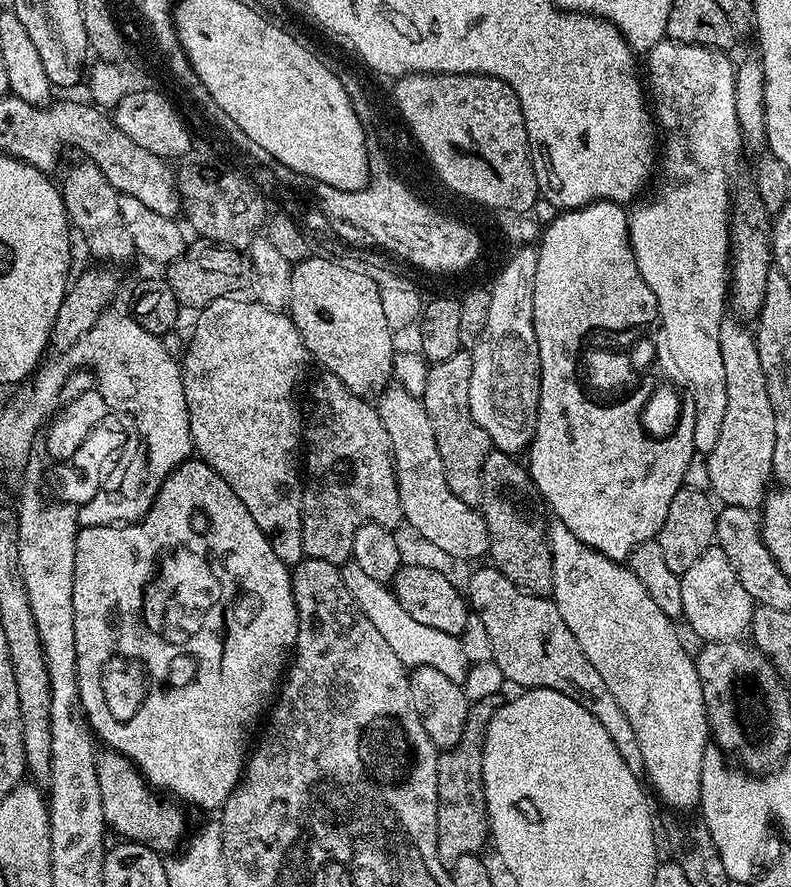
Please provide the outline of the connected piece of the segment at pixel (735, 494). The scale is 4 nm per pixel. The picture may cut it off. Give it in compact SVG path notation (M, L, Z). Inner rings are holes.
M725 318L718 334L722 366L726 366L726 415L722 418L722 434L718 434L714 450L706 456L707 487L721 505L756 510L763 505L769 491L768 480L773 479L774 410L766 390L766 374L762 374L762 362L758 358L756 337L753 329L744 324L747 323L736 318Z

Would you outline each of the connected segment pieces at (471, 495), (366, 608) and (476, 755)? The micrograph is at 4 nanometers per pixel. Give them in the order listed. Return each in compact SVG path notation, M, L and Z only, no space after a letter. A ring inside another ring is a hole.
M468 350L454 354L454 358L446 358L446 362L431 365L422 399L430 426L434 426L438 454L442 454L446 486L454 490L454 498L462 498L462 502L476 506L482 498L482 466L492 448L492 440L470 414L471 373L472 354Z
M348 562L340 568L342 582L346 582L346 590L354 594L354 602L374 622L378 629L378 634L386 638L386 643L390 645L390 650L398 654L398 658L409 669L421 668L422 666L432 666L434 670L442 670L446 678L460 682L463 681L470 667L466 651L463 650L461 637L444 634L442 630L434 630L434 626L422 626L422 622L417 622L415 618L410 618L406 610L402 610L402 602L398 602L396 593L389 585L377 582L374 578L362 570L354 562Z
M499 695L469 703L462 738L458 738L453 748L441 751L437 755L438 822L436 823L436 837L438 838L438 854L445 862L483 853L484 844L486 848L489 843L490 829L484 779L482 778L482 754L490 718L494 718L496 709L501 703Z

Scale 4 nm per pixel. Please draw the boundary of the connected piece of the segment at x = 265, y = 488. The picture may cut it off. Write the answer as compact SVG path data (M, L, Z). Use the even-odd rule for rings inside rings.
M234 296L218 298L207 304L206 307L199 309L197 316L200 317L197 318L196 325L192 328L192 337L187 337L186 340L182 357L182 371L178 376L178 379L184 383L185 388L186 408L189 411L190 443L195 455L207 462L224 479L226 486L230 486L230 490L234 490L234 494L238 494L238 498L242 498L246 510L250 510L250 518L254 518L254 522L258 522L258 530L262 530L262 534L266 534L266 538L270 542L270 550L274 550L274 554L278 554L278 558L282 558L284 564L295 566L305 559L304 547L302 546L302 498L304 497L304 489L302 487L301 469L300 472L296 469L296 459L299 456L301 459L302 456L302 412L300 416L300 404L296 401L296 395L300 392L300 383L304 380L304 371L307 370L308 364L310 365L308 351L294 326L291 315L275 308L268 308L264 304L257 304L251 298L237 298Z

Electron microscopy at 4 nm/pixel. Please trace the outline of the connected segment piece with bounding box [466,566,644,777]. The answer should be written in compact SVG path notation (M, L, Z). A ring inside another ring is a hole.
M495 566L487 567L478 569L469 578L466 599L471 611L486 626L493 646L493 660L502 670L505 681L509 685L517 684L520 690L549 688L577 700L606 726L606 734L610 734L614 746L618 746L618 754L622 754L622 762L630 766L630 774L643 777L642 745L638 743L638 734L634 734L630 718L622 714L622 706L614 702L614 694L606 690L602 674L598 674L598 670L590 666L590 658L582 654L582 646L578 646L574 634L570 634L570 626L562 622L555 600L544 594L526 592Z

